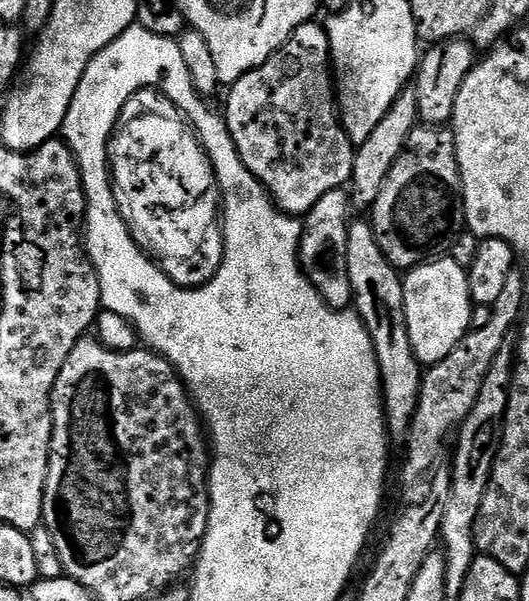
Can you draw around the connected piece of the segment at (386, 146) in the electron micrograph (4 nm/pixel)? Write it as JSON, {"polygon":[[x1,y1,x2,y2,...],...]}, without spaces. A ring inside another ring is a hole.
{"polygon":[[412,87,404,89,387,107,387,115,379,119,375,131,367,138,367,143,356,146,353,154,353,180,351,182,351,201,365,211,372,210,375,199,379,199,379,191,399,155,405,152,405,144,411,135,411,131,419,124,419,99,415,99,415,91]]}

